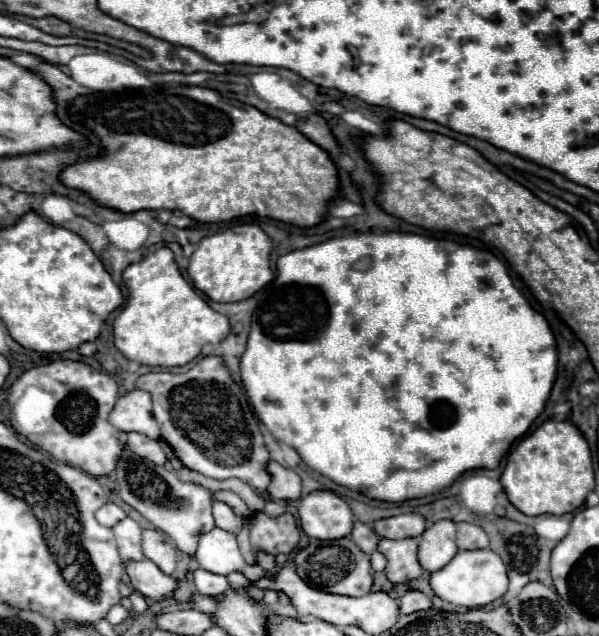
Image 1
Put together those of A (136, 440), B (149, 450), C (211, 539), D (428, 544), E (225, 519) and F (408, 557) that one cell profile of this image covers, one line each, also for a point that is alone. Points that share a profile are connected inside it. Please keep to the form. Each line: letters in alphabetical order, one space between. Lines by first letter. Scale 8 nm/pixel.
A B
C
D
E
F

